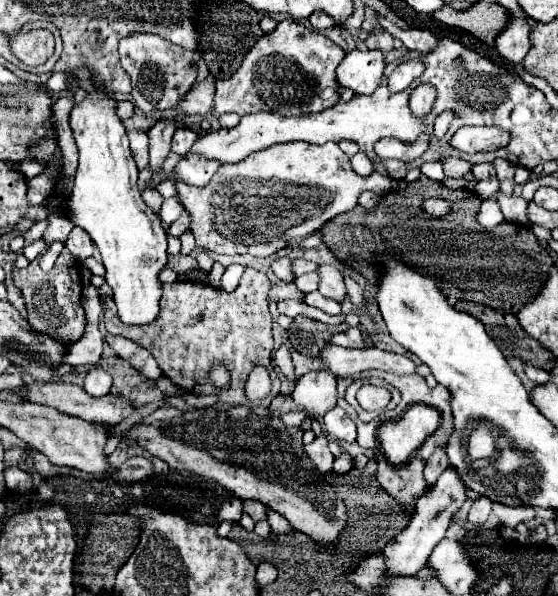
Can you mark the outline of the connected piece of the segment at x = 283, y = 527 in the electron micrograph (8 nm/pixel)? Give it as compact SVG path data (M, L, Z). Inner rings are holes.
M267 508L267 522L273 532L289 532L291 530L291 524L271 508Z

